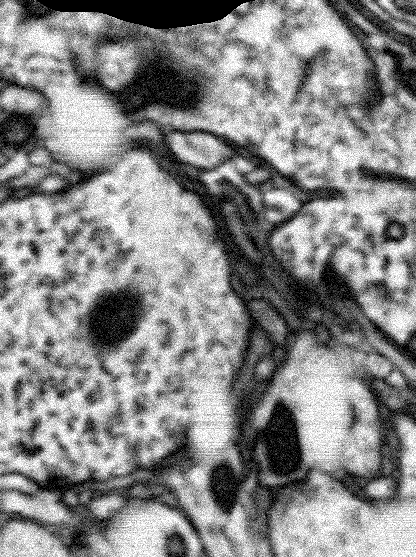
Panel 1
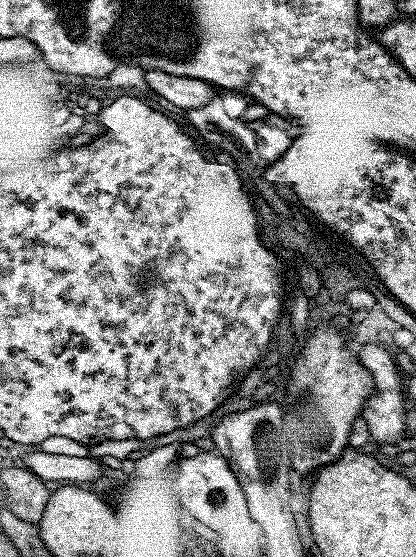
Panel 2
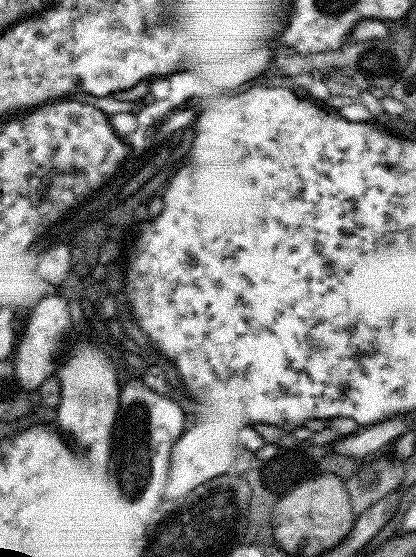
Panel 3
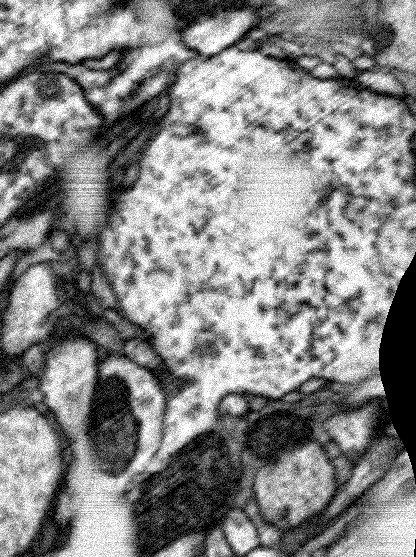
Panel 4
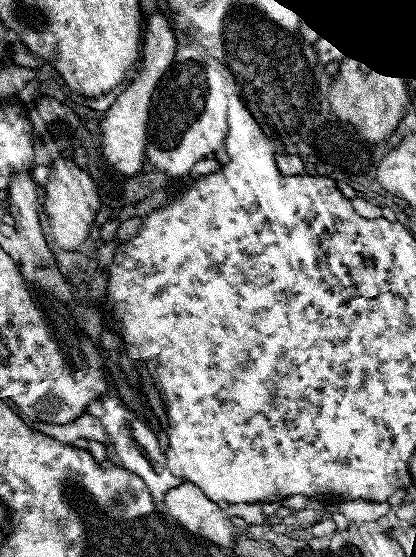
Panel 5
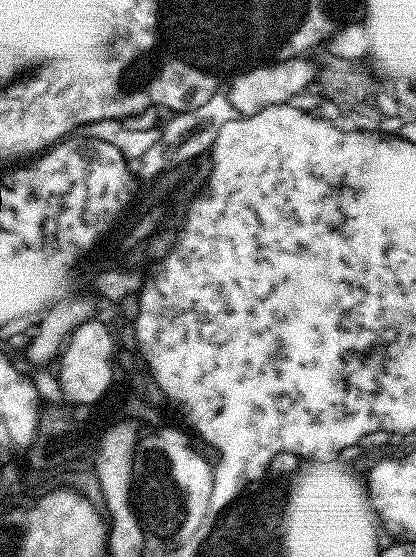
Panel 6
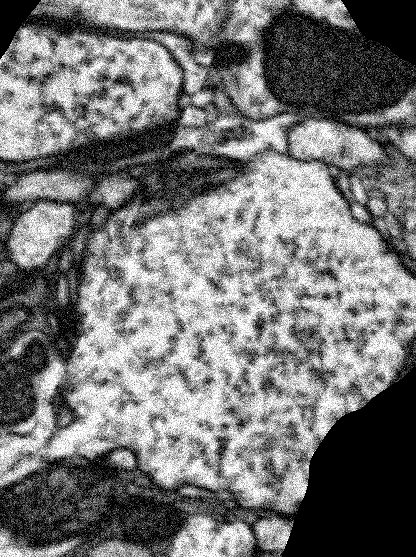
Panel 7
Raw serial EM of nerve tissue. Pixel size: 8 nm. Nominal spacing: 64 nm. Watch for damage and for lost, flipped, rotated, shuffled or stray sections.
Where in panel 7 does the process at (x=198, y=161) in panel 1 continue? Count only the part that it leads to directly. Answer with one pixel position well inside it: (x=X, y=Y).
(x=347, y=148)

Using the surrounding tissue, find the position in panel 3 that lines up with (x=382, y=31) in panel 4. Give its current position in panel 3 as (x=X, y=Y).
(x=412, y=73)

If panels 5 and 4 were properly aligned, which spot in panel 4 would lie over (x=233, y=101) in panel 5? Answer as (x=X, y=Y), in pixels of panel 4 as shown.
(x=164, y=449)

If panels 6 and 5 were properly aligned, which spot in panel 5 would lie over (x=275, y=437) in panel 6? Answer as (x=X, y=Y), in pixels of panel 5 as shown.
(x=275, y=188)

